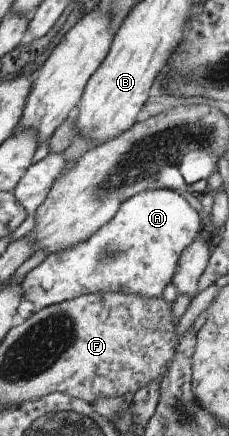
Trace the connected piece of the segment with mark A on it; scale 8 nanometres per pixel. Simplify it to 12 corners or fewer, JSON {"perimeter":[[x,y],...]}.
{"perimeter":[[170,188],[125,201],[22,283],[45,308],[162,296],[200,217]]}

